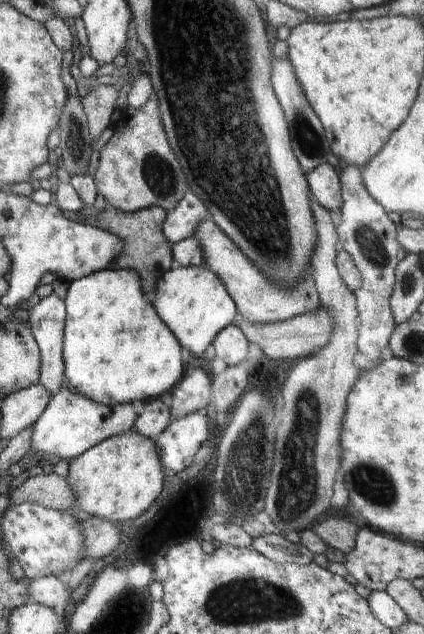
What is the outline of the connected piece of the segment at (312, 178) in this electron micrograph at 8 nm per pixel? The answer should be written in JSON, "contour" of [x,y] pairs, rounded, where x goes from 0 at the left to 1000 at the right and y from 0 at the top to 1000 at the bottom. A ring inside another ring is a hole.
{"contour":[[[771,256],[755,257],[717,276],[736,314],[764,330],[783,333],[807,323],[800,271]]]}

